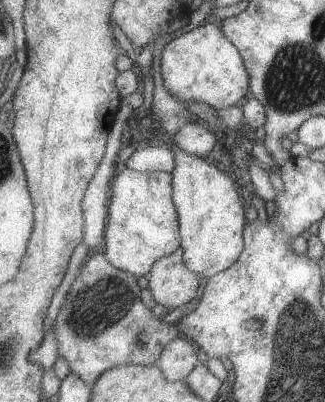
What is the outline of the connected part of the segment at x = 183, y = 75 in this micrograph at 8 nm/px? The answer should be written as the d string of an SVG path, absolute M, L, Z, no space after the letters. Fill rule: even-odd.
M212 19L171 40L161 57L164 86L178 102L197 101L222 109L242 106L250 95L251 79L242 56Z

